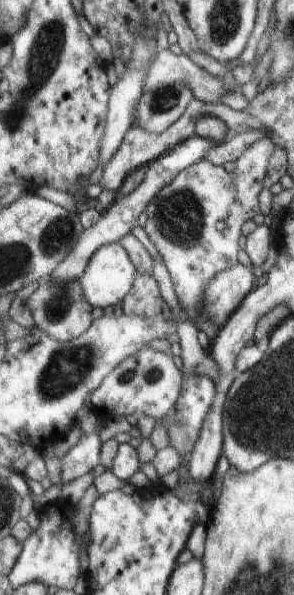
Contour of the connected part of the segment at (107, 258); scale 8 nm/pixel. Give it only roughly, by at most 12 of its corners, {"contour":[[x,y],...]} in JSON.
{"contour":[[122,241],[92,258],[83,278],[96,308],[124,302],[140,276]]}

